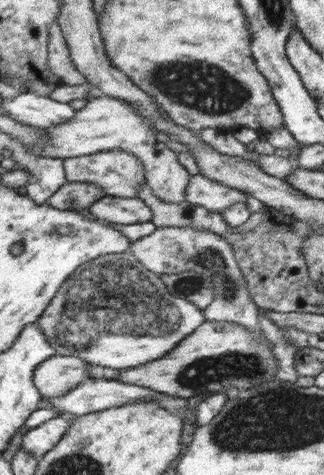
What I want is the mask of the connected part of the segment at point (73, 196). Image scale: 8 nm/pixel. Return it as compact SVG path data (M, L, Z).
M71 182L63 185L63 188L50 198L48 204L59 210L83 210L83 208L89 209L107 195L99 185Z

